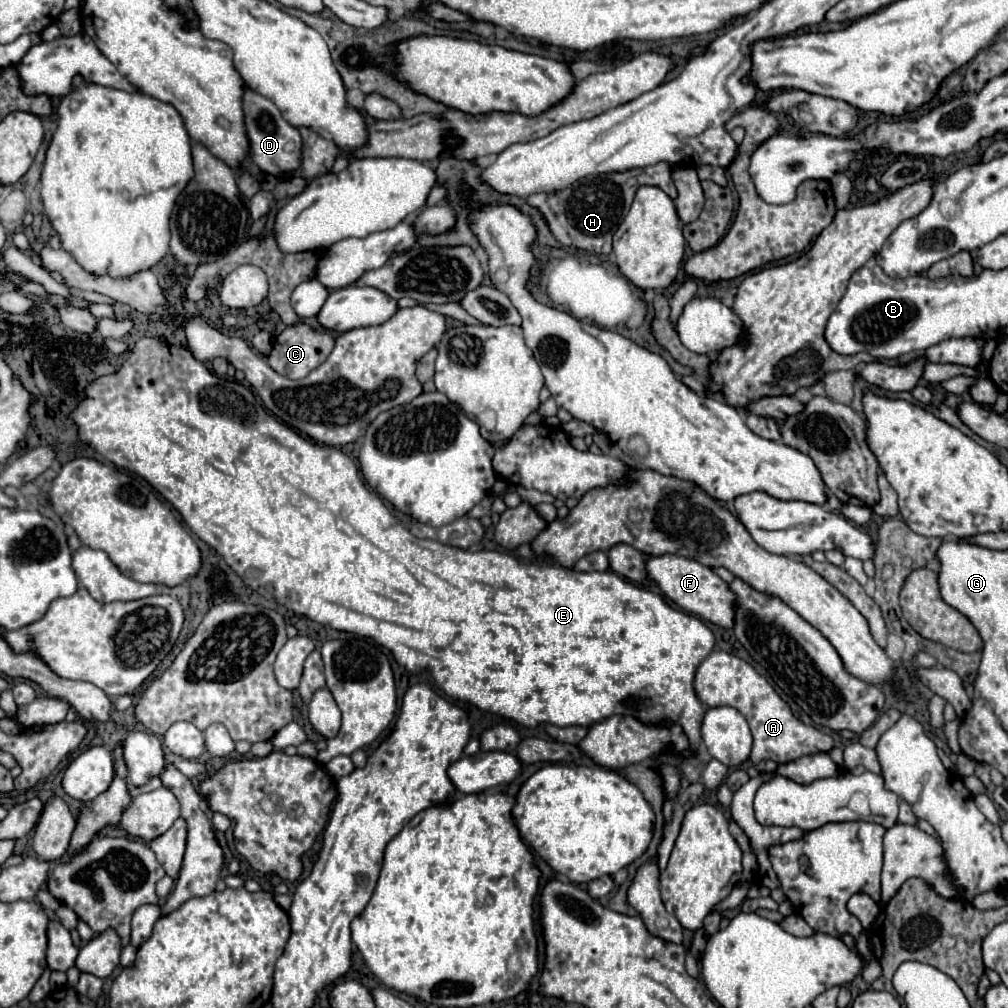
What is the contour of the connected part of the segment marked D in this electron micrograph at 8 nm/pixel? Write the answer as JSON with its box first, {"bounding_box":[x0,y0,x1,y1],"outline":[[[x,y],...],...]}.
{"bounding_box":[243,89,301,175],"outline":[[[245,89],[243,115],[245,115],[247,137],[249,137],[249,157],[261,171],[269,175],[283,175],[299,167],[299,153],[301,153],[299,131],[281,117],[281,111],[269,99],[265,99],[253,89]]]}

